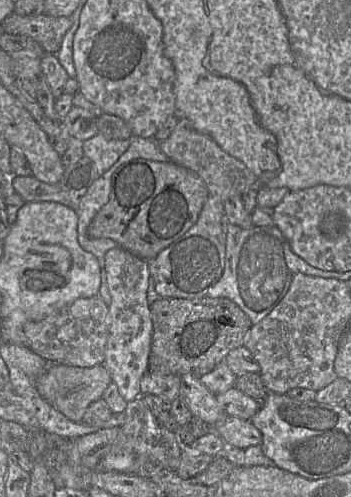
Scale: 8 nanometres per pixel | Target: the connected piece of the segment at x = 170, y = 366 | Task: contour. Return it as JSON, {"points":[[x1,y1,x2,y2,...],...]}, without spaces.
{"points":[[160,298,150,306,153,323,151,351,148,371,160,375,181,375,185,373,201,377,213,371,224,361,228,353,244,345,252,327,250,318,233,301,227,298]]}

